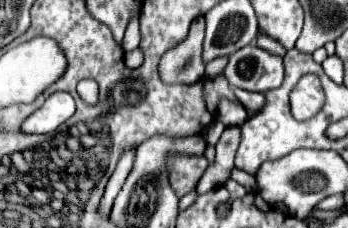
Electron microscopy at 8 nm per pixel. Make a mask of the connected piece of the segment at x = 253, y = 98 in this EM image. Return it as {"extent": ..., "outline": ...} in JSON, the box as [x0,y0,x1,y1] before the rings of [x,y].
{"extent":[232,88,264,116],"outline":[[[234,88],[232,92],[234,92],[234,96],[240,100],[240,104],[246,108],[248,116],[254,116],[254,114],[264,106],[264,94],[244,92],[244,90],[240,90],[240,88]]]}

